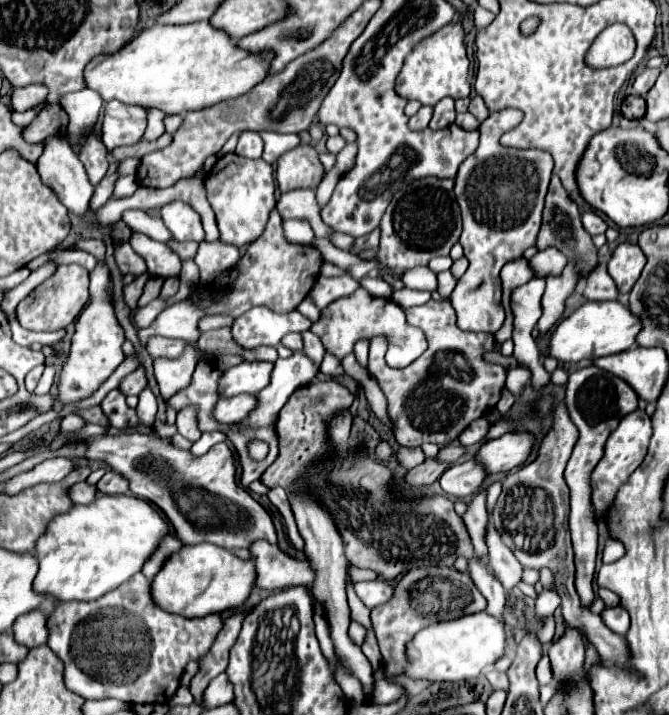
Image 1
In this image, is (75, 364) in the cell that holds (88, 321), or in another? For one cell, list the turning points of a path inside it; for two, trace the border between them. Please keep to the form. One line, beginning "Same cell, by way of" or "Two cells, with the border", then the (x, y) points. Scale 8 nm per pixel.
Same cell, by way of (81, 343)

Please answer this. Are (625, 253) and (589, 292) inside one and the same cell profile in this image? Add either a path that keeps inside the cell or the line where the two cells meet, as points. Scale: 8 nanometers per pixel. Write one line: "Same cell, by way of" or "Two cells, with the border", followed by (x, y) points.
Two cells, with the border (607, 264), (608, 273), (610, 274), (610, 277), (617, 283), (619, 294), (621, 297)

